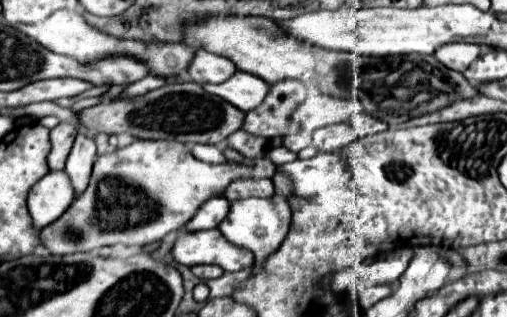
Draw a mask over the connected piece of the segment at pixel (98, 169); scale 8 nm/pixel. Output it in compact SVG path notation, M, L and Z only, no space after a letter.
M133 141L123 149L117 149L113 153L97 157L93 165L93 175L89 181L89 187L81 197L75 197L71 207L51 225L39 231L41 245L49 249L51 255L69 255L79 251L95 251L105 245L137 245L145 247L149 243L161 241L167 233L181 229L191 217L197 213L197 209L215 193L223 193L227 185L241 177L273 177L275 165L265 159L257 157L251 161L251 167L237 165L237 163L223 163L223 165L209 165L199 159L195 159L187 145L177 145L177 141Z

